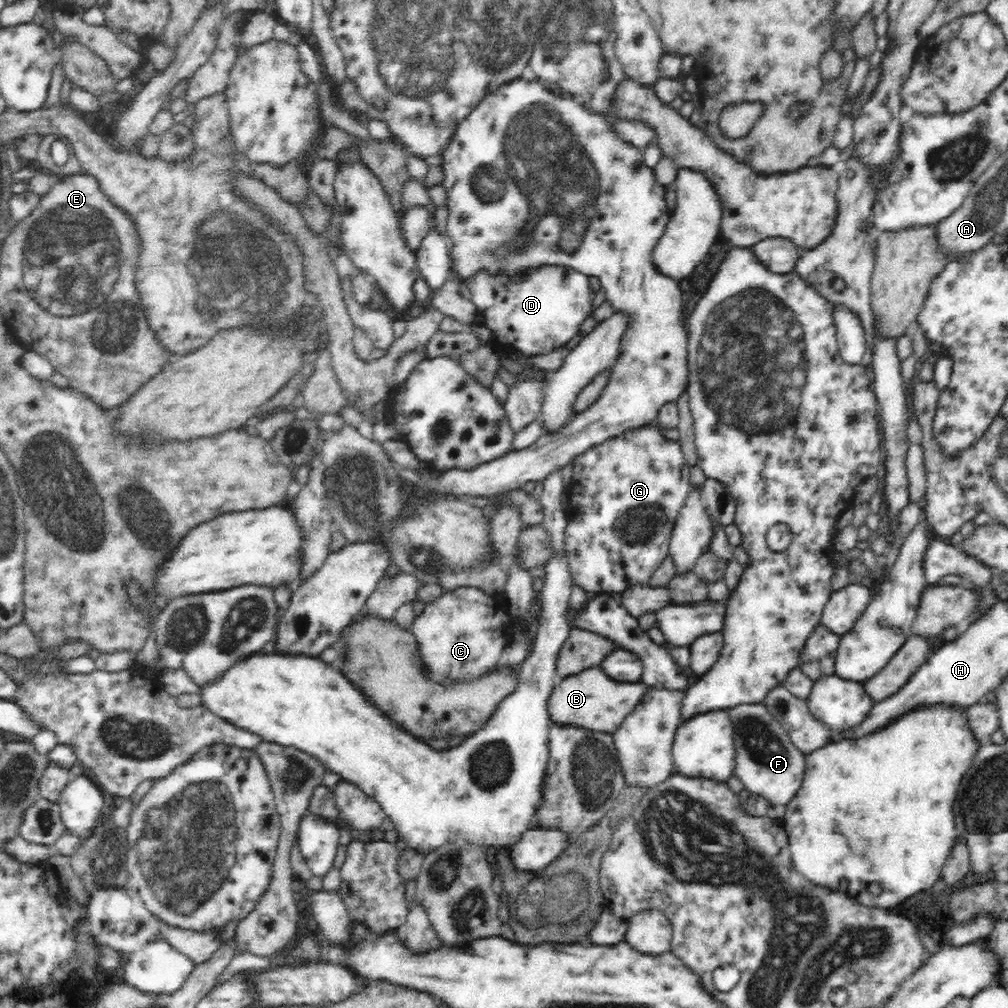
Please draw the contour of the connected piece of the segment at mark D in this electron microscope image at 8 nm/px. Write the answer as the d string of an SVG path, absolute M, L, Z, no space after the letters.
M544 266L528 272L527 276L509 280L501 274L489 276L480 272L476 278L470 280L471 301L476 305L478 313L484 313L484 325L492 330L492 340L512 346L521 355L536 356L548 354L556 349L561 349L566 343L578 334L580 326L589 318L592 312L594 293L590 290L589 278L567 268L559 266Z

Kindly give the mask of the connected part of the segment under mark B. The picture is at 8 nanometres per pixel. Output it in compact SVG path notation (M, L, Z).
M598 666L563 677L557 684L558 686L553 686L554 690L549 694L546 703L549 720L553 724L605 733L618 730L620 723L649 688L641 682L616 682L608 678Z

